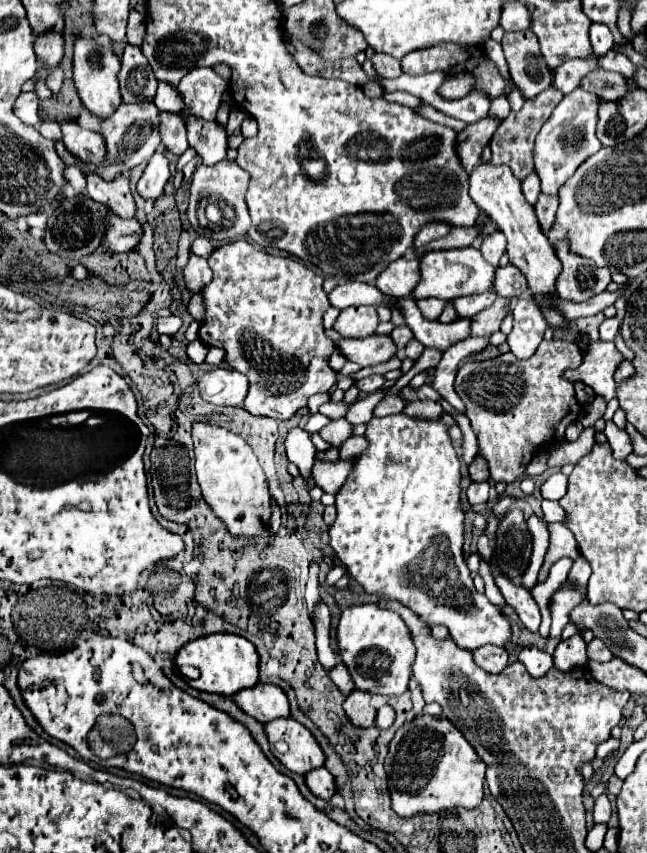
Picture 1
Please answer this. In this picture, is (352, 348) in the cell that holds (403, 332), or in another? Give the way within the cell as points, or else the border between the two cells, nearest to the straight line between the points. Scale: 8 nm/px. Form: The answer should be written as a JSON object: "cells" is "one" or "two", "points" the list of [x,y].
{"cells":"two","points":[[389,335],[390,337],[392,337],[392,339],[395,341],[395,344],[398,346],[399,354]]}

